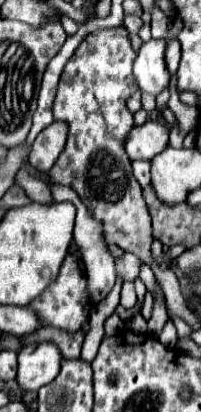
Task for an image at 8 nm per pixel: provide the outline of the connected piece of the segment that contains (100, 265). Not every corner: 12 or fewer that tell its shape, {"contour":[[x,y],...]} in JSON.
{"contour":[[50,186],[54,202],[76,206],[74,240],[86,264],[94,304],[116,280],[114,258],[78,194]]}

